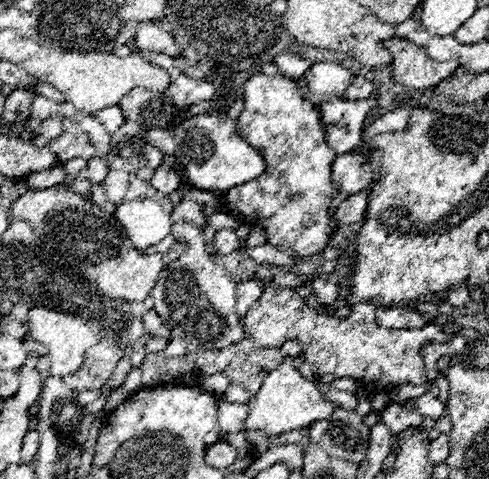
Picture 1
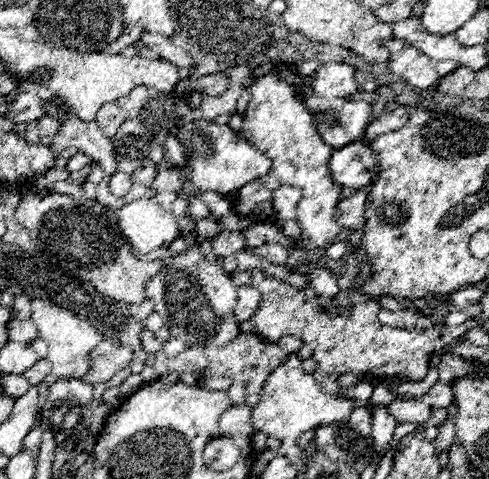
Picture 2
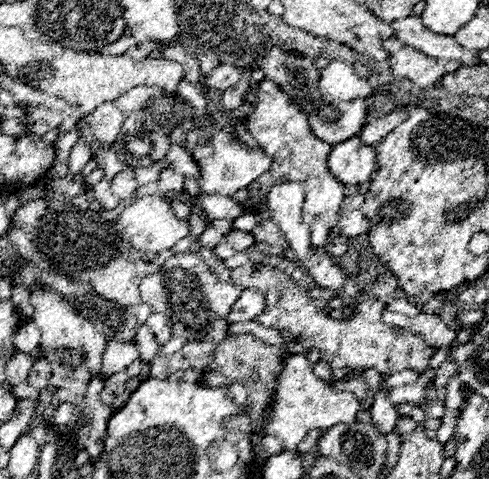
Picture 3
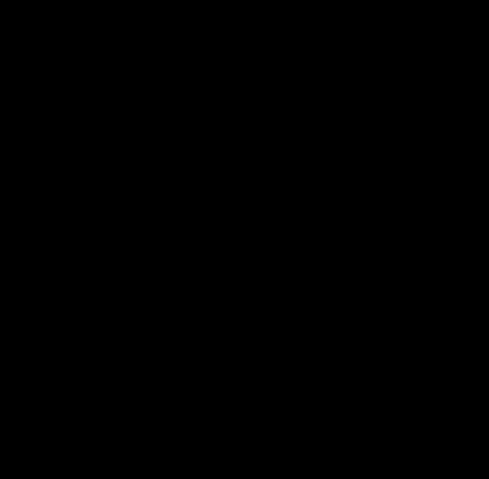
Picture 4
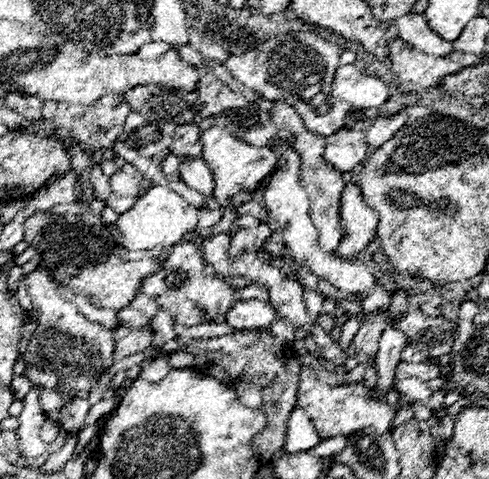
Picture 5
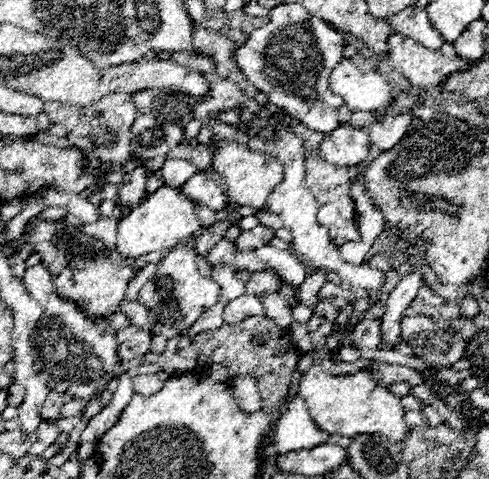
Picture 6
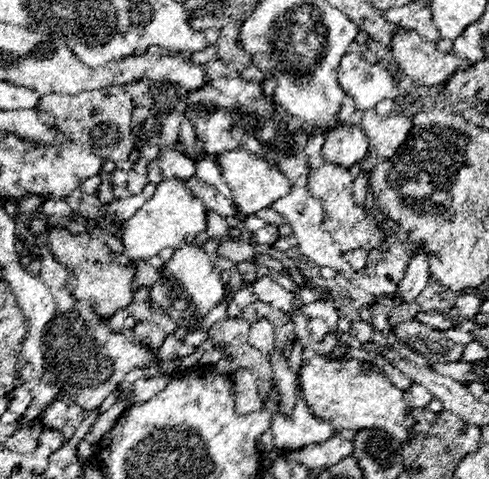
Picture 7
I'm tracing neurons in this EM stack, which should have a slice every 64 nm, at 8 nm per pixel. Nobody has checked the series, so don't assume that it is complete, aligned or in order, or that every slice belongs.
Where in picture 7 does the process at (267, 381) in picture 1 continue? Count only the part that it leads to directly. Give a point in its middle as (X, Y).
(356, 394)

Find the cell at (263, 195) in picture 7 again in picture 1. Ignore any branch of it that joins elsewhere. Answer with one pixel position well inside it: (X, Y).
(215, 157)

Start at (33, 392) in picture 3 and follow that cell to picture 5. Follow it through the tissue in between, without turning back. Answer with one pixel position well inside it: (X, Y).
(50, 402)

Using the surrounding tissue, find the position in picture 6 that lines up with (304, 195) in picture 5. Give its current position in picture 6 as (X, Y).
(308, 198)

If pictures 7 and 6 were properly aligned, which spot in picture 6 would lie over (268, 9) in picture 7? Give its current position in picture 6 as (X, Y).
(268, 24)

